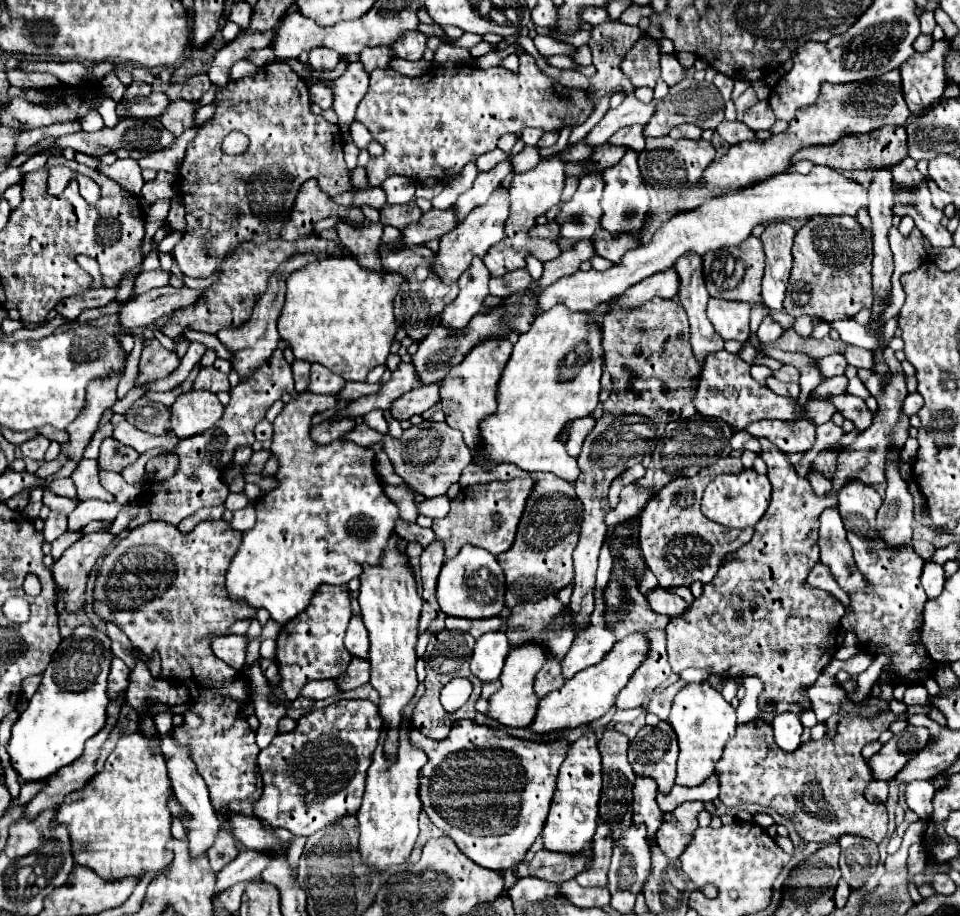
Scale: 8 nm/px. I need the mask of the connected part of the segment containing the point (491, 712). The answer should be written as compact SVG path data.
M525 644L519 648L513 648L505 660L503 672L501 672L501 688L489 698L489 708L485 712L487 718L499 722L505 728L525 728L531 724L537 712L537 694L533 694L533 678L537 670L545 664L547 654L537 644Z

